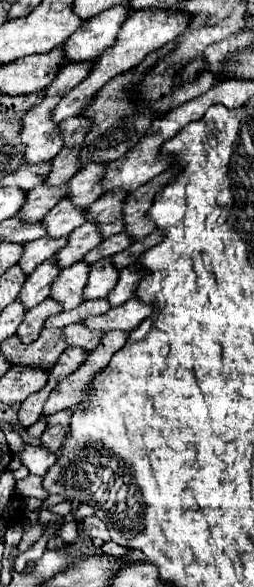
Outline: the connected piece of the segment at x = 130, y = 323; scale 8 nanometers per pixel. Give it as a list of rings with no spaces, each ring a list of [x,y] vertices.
[[[130,299],[130,301],[126,301],[118,307],[112,307],[104,315],[96,315],[96,317],[86,319],[84,325],[90,331],[100,331],[100,333],[106,333],[106,331],[112,331],[112,329],[120,329],[120,331],[130,333],[150,313],[152,313],[150,305],[142,303],[140,299]]]

